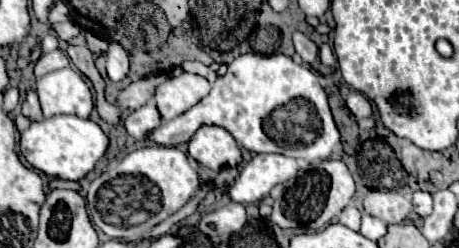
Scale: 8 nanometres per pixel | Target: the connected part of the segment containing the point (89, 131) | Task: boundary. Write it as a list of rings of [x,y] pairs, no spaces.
[[[53,116],[41,122],[31,122],[31,126],[21,134],[21,152],[27,162],[43,170],[51,178],[63,180],[81,180],[85,178],[97,164],[97,160],[109,148],[109,138],[93,120],[85,120],[79,116]]]

